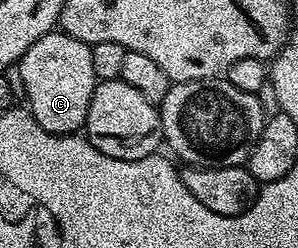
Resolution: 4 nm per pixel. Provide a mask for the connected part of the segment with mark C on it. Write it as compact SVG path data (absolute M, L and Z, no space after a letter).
M55 30L44 34L22 55L16 73L22 79L24 101L31 118L46 132L57 136L73 136L86 127L88 102L92 102L94 88L99 80L92 70L92 50L89 44L72 38L66 32Z

